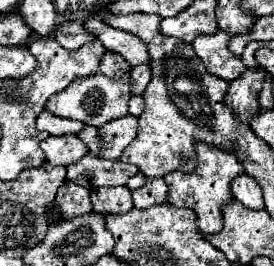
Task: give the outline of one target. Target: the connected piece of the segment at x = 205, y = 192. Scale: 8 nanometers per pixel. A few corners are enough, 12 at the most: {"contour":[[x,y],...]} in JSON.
{"contour":[[196,144],[194,172],[170,172],[168,204],[192,208],[202,236],[222,230],[238,158]]}

